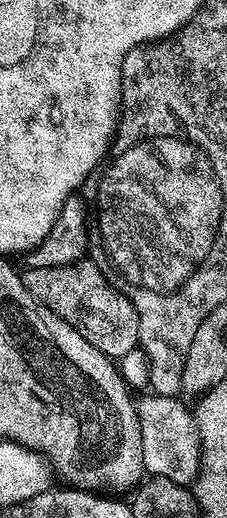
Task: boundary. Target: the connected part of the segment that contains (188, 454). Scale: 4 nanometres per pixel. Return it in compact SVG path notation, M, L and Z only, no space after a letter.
M147 394L135 401L138 426L142 430L142 458L148 476L170 478L170 482L188 486L200 472L200 435L196 429L196 417L174 396Z

